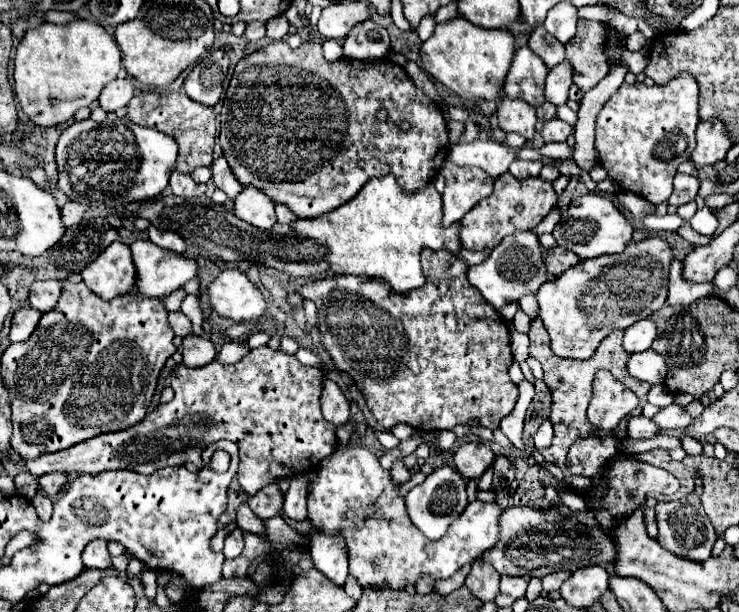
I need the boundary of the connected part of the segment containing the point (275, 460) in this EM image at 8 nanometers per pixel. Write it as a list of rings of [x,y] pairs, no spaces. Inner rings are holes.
[[[259,346],[251,350],[243,360],[237,364],[225,366],[219,360],[213,360],[211,364],[203,368],[187,368],[179,364],[173,370],[171,386],[175,390],[175,398],[169,404],[161,404],[157,410],[149,412],[145,420],[139,424],[113,432],[113,434],[101,434],[91,440],[79,442],[71,448],[65,448],[63,452],[47,452],[35,460],[23,460],[19,462],[25,466],[27,472],[33,476],[43,476],[51,472],[65,472],[65,474],[99,474],[103,470],[133,470],[141,474],[157,472],[165,466],[183,466],[185,462],[193,462],[201,468],[201,452],[217,440],[233,440],[239,446],[239,474],[237,482],[243,492],[253,496],[261,488],[265,488],[271,482],[283,480],[283,478],[295,478],[301,474],[315,474],[319,470],[319,464],[329,458],[337,448],[337,436],[335,428],[323,420],[321,408],[319,408],[319,392],[323,392],[323,374],[319,368],[303,366],[293,354],[287,354],[283,350],[273,350],[269,346]]]

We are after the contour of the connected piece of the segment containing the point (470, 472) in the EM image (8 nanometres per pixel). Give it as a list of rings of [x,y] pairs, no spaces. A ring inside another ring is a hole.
[[[465,442],[457,448],[453,462],[455,470],[467,478],[467,480],[477,480],[481,474],[493,464],[495,454],[481,442]]]

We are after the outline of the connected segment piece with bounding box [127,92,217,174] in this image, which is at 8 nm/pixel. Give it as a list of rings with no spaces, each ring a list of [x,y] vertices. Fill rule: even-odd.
[[[143,92],[131,98],[127,104],[127,116],[147,128],[161,130],[169,136],[173,136],[179,144],[179,160],[177,160],[177,170],[183,174],[191,174],[199,166],[211,166],[213,164],[213,146],[215,146],[215,116],[209,106],[203,106],[199,102],[193,102],[187,94],[183,92],[167,92],[167,94],[153,94],[153,92]]]

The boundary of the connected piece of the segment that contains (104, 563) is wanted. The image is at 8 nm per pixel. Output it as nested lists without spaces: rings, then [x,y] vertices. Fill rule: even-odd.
[[[93,540],[87,544],[85,552],[83,552],[83,562],[87,568],[97,568],[97,570],[105,570],[111,566],[111,554],[107,550],[107,540]]]

